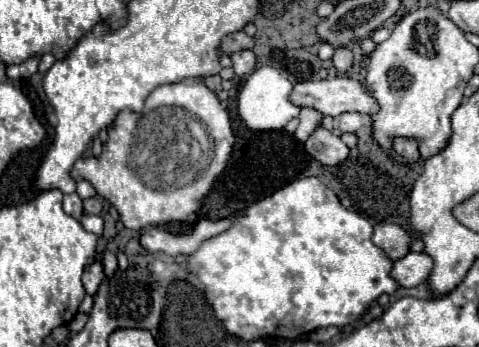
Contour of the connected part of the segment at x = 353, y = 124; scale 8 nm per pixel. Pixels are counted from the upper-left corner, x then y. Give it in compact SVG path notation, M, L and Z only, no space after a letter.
M346 112L334 118L334 128L340 128L342 132L358 132L362 126L362 116L356 112Z

